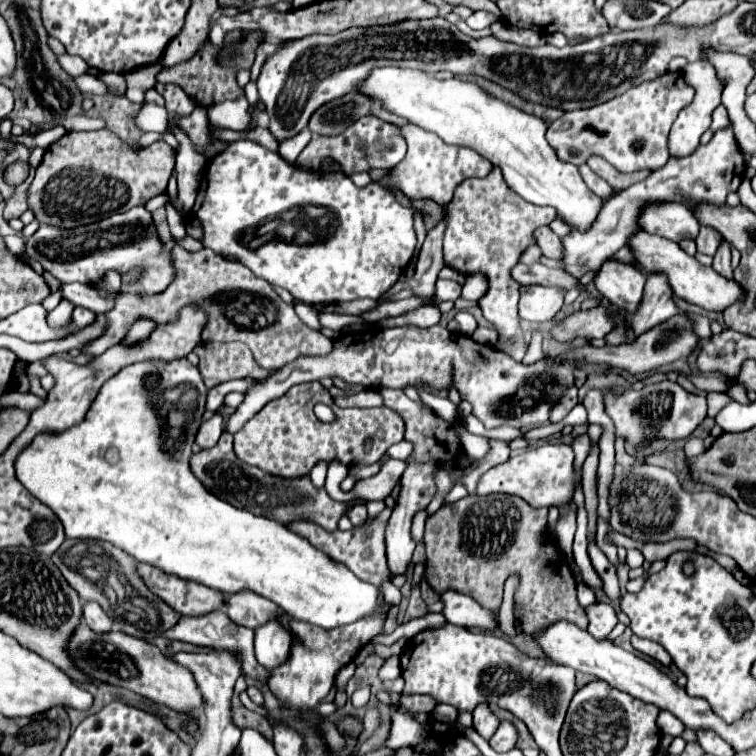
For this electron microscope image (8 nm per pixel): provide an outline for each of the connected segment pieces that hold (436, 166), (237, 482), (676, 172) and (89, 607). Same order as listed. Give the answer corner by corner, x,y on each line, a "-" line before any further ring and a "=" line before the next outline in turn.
403,125
401,135
407,141
407,155
405,159
393,169
391,177
385,177
380,185
384,188
390,186
401,189
409,199
433,199
437,203
449,203
455,185
459,181
465,181
469,177
485,177
493,165
479,157
479,153
467,149
467,147
457,147
457,145
447,145
443,139
435,137
435,133
427,133
425,129
419,129
417,125
=
223,433
215,447
193,453
189,465
191,465
193,475
215,497
219,497
219,499
223,499
223,501
227,501
239,509
247,509
255,515
271,517
283,525
297,521
297,519
309,519
309,521
315,521
329,531
335,531
339,525
339,519
345,517
351,507
355,507
357,503
361,503
361,505
367,503
363,499
351,499
347,503
339,503
339,501
333,501
325,493
325,489
315,489
311,485
309,477
283,479
283,477
269,475
257,467
251,467
251,465
239,461
233,453
233,435
231,433
=
731,123
725,129
715,131
713,139
707,145
701,145
697,151
693,151
687,157
669,159
663,169
653,171
645,181
635,183
621,193
613,195
609,201
605,201
603,211
599,213
597,221
587,233
571,231
565,239
565,269
575,275
577,279
587,273
589,269
599,269
605,259
609,259
617,249
627,245
635,233
641,231
641,225
637,225
639,209
647,205
647,201
679,201
689,205
725,205
725,199
729,193
737,191
745,175
745,157
739,149
739,143
735,141
735,133
731,133
=
83,603
83,621
97,633
109,633
113,627
111,619
99,607
99,603

